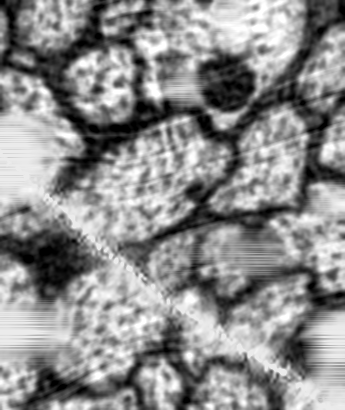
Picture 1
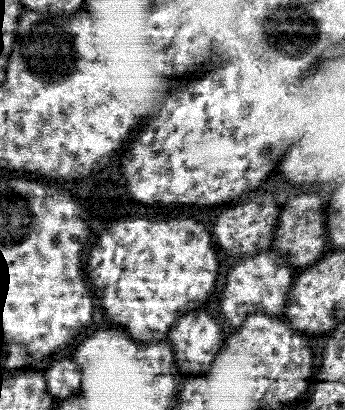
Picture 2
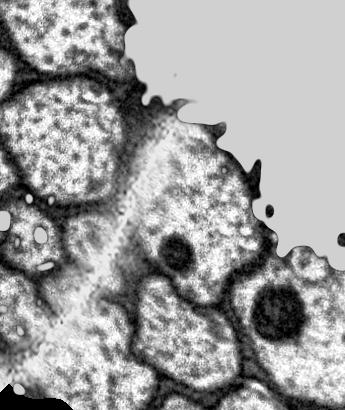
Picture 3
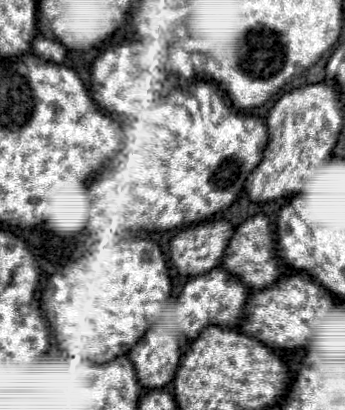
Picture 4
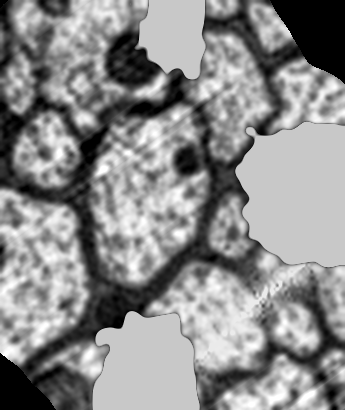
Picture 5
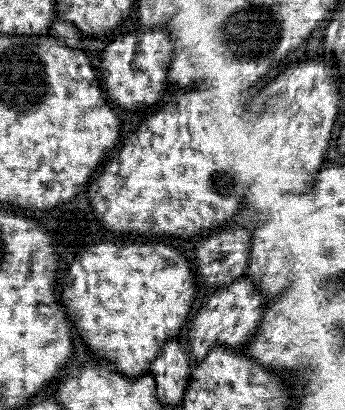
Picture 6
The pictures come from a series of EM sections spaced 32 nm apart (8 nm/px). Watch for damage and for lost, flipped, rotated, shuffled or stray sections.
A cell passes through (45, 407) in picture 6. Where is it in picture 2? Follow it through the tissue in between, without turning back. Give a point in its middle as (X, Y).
(63, 379)

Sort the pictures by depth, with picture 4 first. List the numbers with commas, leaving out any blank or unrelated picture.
4, 3, 6, 5, 1, 2

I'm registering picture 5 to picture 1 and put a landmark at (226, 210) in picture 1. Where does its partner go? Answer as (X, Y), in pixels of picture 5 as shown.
(235, 154)

